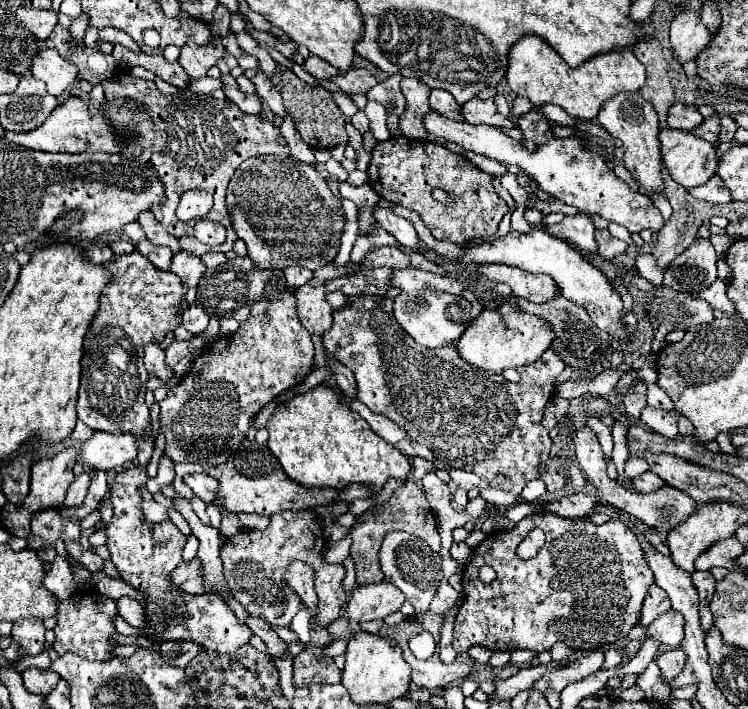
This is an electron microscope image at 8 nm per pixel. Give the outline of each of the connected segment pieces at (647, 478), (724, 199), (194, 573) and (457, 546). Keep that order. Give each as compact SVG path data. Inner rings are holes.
M646 471L638 479L632 479L632 487L638 493L652 493L654 489L660 489L662 485L664 485L664 481L656 473L652 473L652 471Z
M718 175L710 177L704 185L692 187L690 195L696 199L702 199L702 201L708 201L708 203L730 203L732 201L726 185L720 181Z
M192 559L192 563L188 563L188 565L186 563L178 565L170 573L170 589L190 593L190 595L202 595L204 585L202 585L202 577L198 575L198 569L200 569L198 559Z
M454 542L450 554L459 564L467 564L470 560L470 548L464 542Z

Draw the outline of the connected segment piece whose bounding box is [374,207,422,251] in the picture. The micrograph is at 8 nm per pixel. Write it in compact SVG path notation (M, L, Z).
M376 207L376 221L380 223L382 229L386 229L400 245L412 249L412 251L422 251L422 243L408 219L402 219L392 213L388 207Z

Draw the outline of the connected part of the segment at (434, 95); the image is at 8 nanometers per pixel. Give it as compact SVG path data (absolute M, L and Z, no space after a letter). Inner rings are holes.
M432 89L430 93L430 109L452 119L452 121L464 121L464 115L462 115L462 107L456 105L456 99L444 91L444 89Z

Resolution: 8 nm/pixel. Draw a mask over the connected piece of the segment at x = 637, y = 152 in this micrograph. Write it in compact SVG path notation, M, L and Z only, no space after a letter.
M620 93L604 103L598 113L600 125L616 139L622 141L624 149L624 167L630 171L632 179L638 183L638 191L642 195L652 197L664 193L664 179L662 179L662 155L660 155L660 141L658 141L658 115L654 107L640 97L640 93Z

